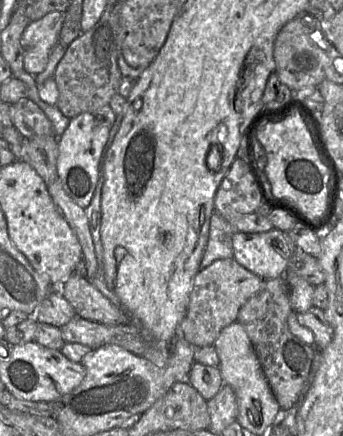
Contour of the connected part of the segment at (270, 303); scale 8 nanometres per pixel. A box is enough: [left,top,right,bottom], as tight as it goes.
[237,276,316,412]

